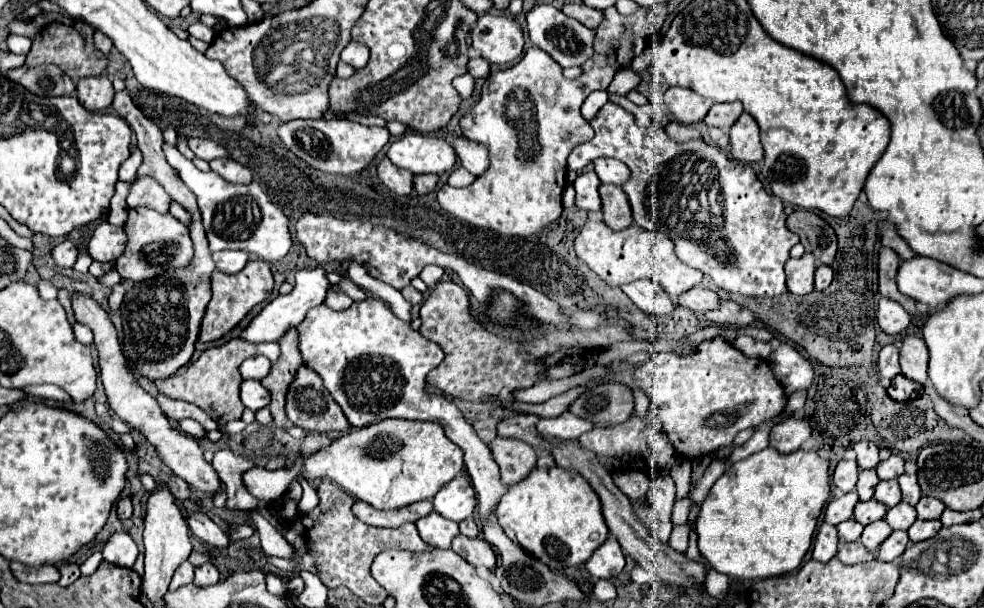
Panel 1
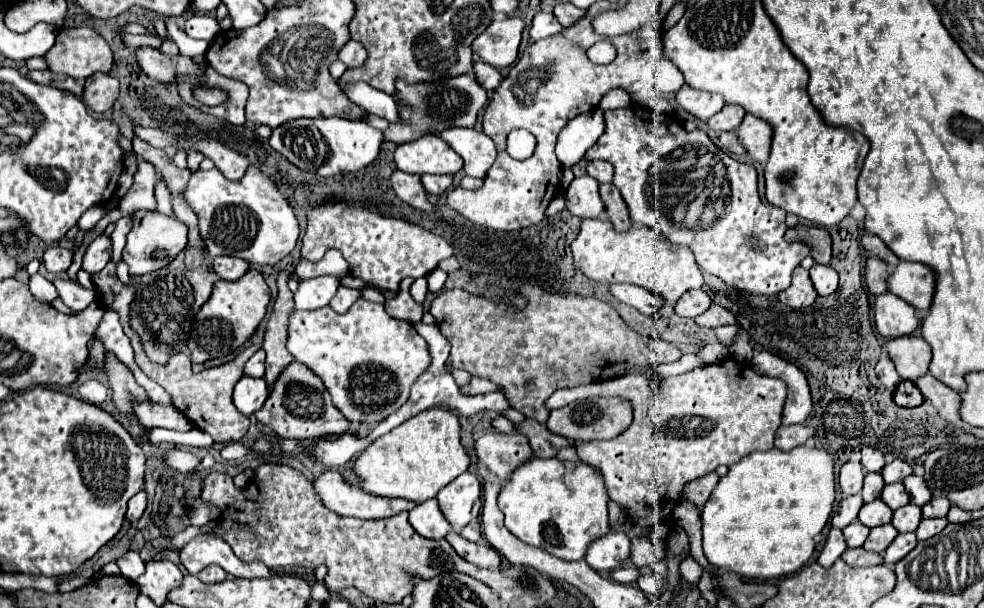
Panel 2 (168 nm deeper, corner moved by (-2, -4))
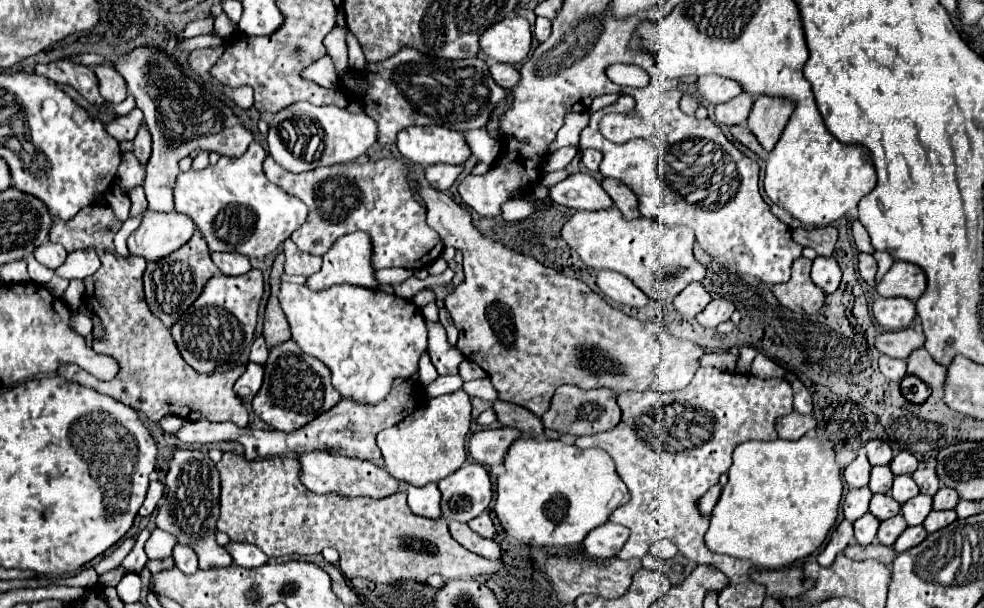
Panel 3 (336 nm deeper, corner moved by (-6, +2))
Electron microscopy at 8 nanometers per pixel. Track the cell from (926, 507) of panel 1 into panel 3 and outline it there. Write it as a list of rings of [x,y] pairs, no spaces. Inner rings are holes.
[[[941,488],[935,496],[933,496],[933,510],[951,510],[955,508],[959,502],[957,492],[953,492],[953,488]]]

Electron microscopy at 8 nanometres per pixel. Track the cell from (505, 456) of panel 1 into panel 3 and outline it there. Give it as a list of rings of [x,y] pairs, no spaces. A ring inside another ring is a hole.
[[[491,428],[471,434],[469,438],[469,454],[483,466],[499,466],[503,464],[503,458],[513,444],[513,440],[519,436],[517,428]]]

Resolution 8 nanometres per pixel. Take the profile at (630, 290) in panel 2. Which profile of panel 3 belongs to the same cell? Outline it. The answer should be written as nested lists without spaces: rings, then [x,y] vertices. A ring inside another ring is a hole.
[[[599,270],[595,282],[599,290],[613,302],[633,306],[633,308],[641,308],[647,304],[647,296],[635,284],[631,284],[631,280],[627,280],[623,274]]]

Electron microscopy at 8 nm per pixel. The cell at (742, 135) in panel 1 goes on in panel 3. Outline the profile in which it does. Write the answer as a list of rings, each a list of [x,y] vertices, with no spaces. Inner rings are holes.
[[[759,96],[755,100],[747,122],[749,122],[749,130],[757,136],[757,140],[767,152],[775,148],[793,110],[795,110],[795,102],[789,98]]]

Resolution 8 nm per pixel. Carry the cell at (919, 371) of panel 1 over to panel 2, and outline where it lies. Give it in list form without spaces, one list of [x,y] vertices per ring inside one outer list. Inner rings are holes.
[[[919,336],[893,338],[887,340],[885,348],[903,380],[915,382],[917,378],[929,372],[929,362],[933,354],[929,350],[929,344],[923,338]]]

